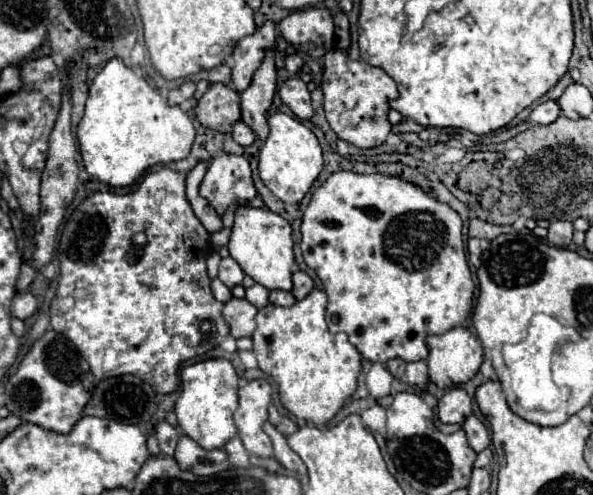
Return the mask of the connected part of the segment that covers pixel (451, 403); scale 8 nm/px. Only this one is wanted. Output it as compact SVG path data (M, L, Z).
M453 387L445 391L439 399L439 419L443 423L457 423L461 425L471 415L471 397L465 393L463 387Z

